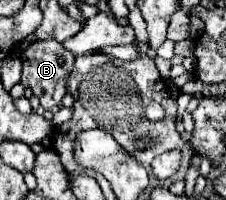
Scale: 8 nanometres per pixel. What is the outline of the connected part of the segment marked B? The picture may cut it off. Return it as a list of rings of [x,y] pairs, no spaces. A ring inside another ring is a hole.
[[[37,40],[35,50],[23,54],[21,84],[29,88],[45,110],[53,110],[67,94],[67,78],[71,74],[75,56],[69,54],[61,42]]]

